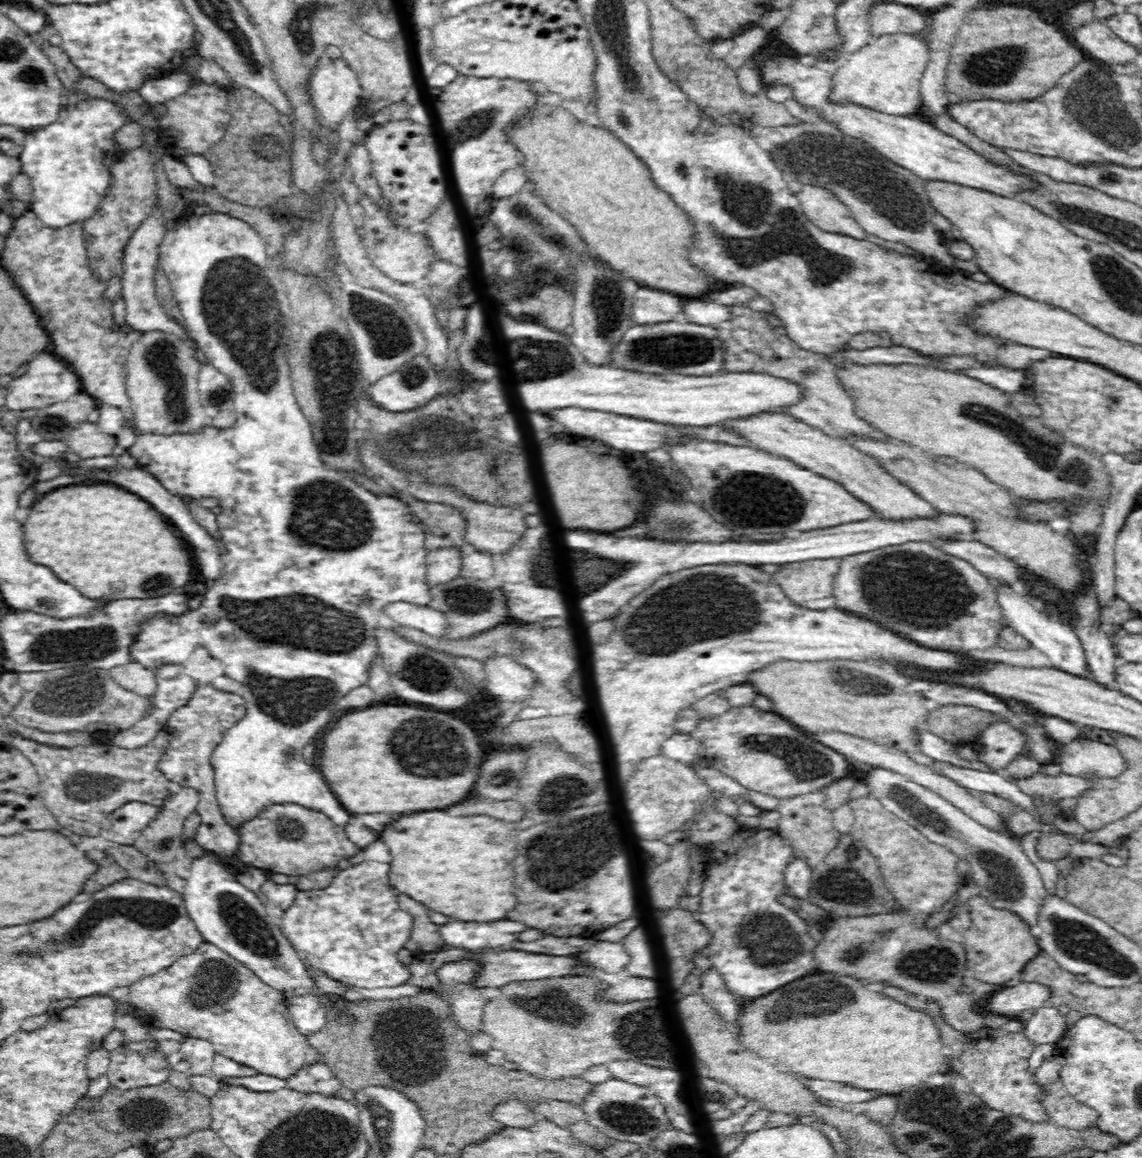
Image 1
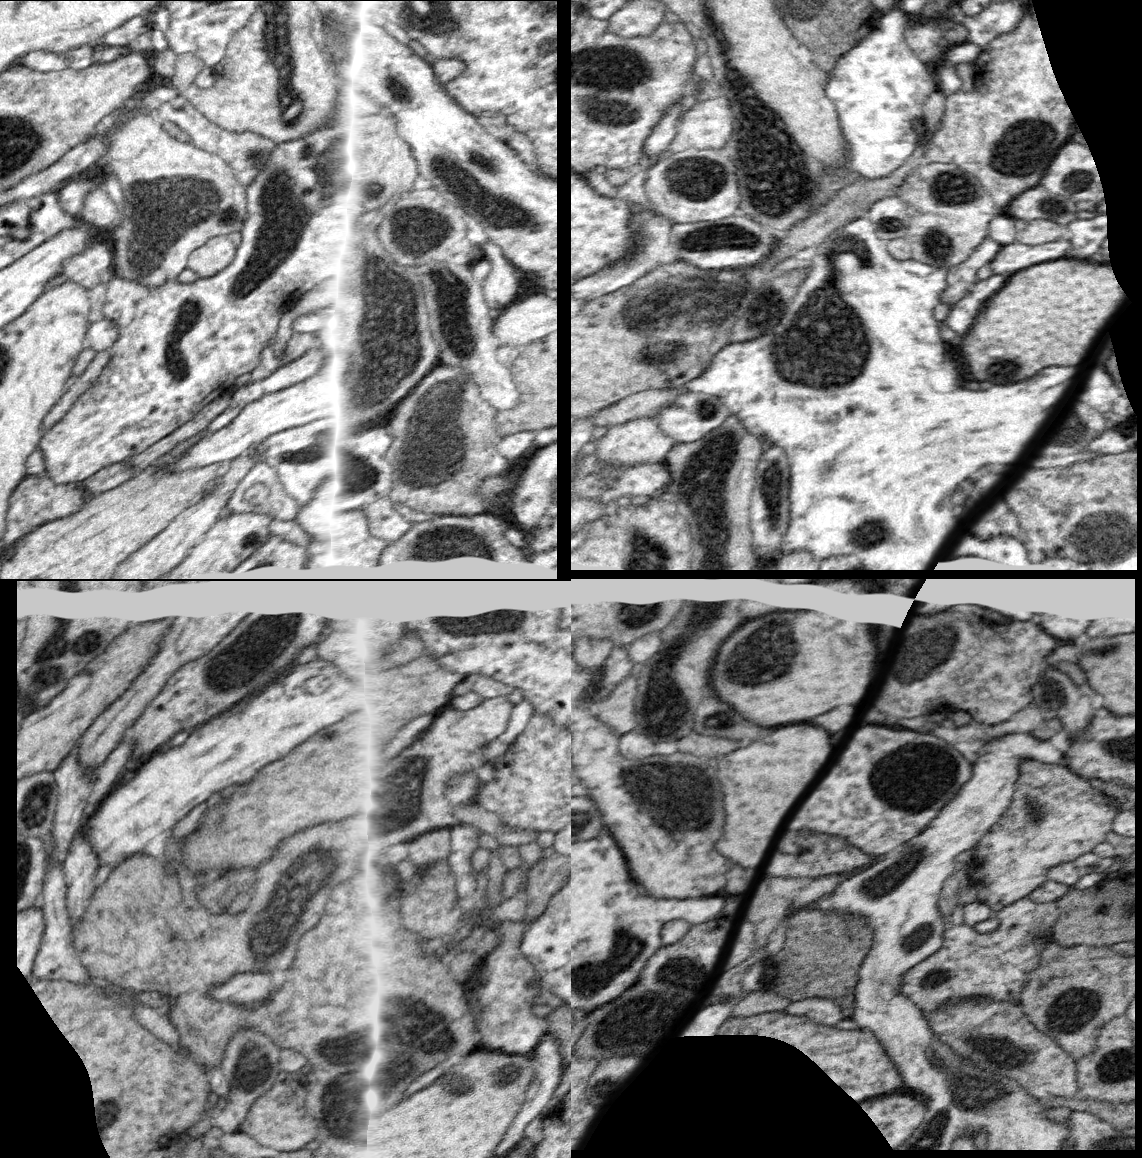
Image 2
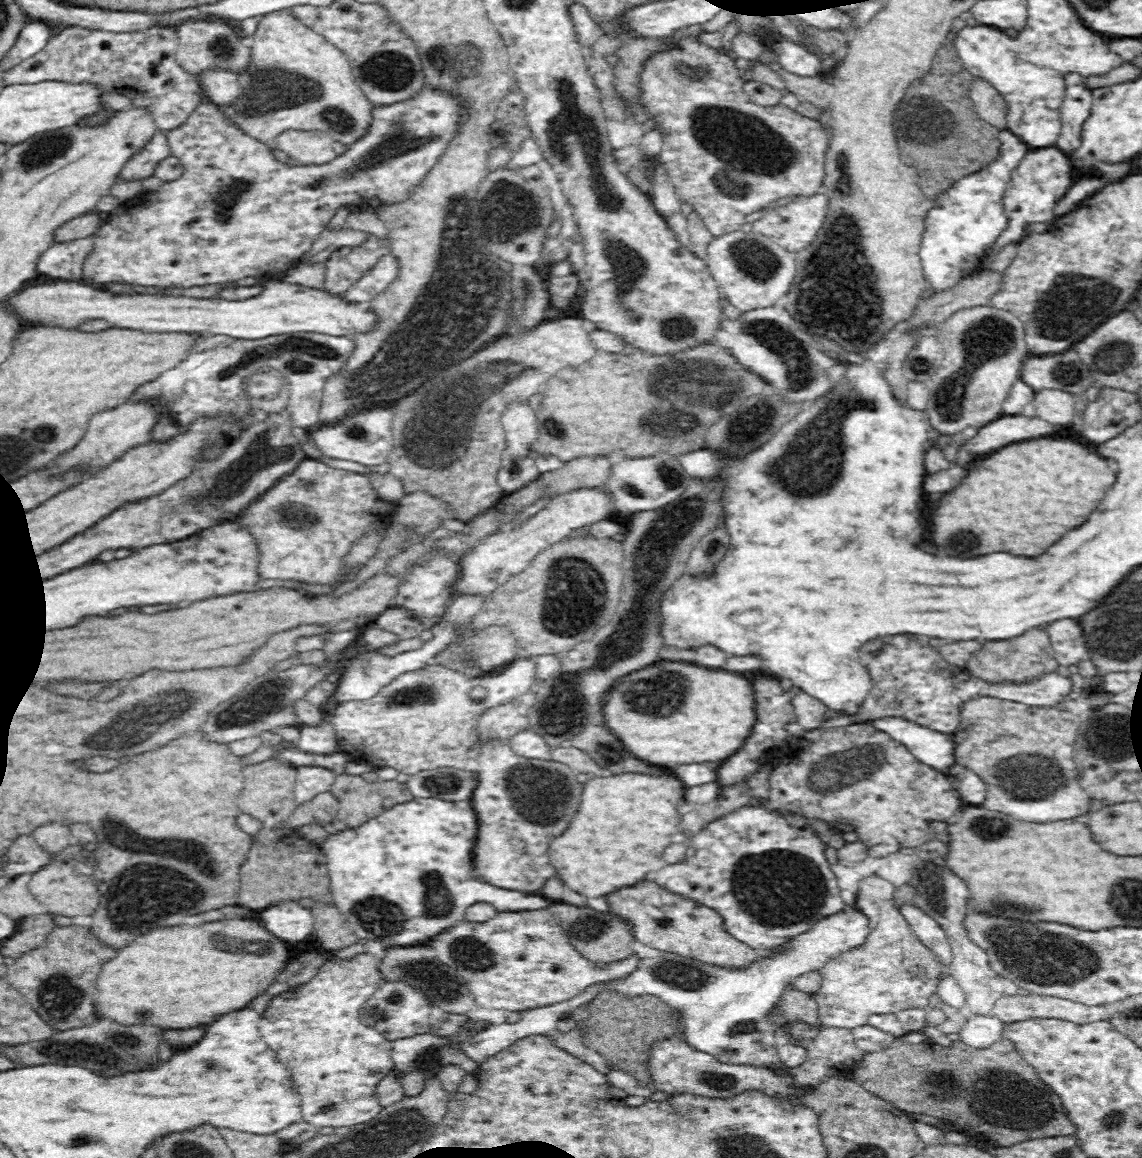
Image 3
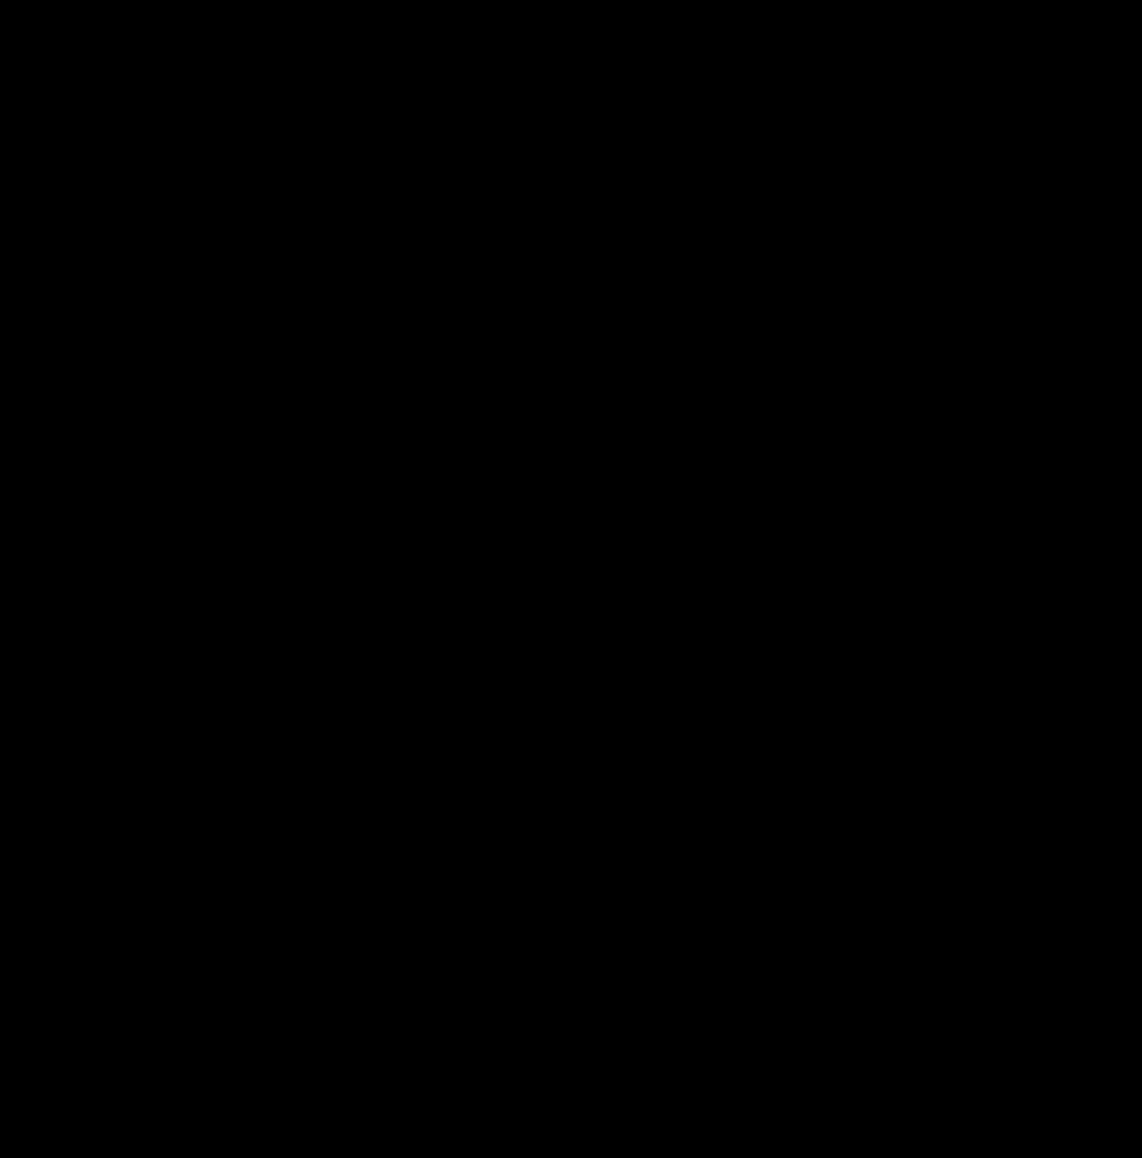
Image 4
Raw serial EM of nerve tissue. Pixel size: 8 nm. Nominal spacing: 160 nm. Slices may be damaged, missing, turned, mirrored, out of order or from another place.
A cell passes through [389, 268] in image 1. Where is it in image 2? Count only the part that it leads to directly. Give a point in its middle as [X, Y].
[707, 127]

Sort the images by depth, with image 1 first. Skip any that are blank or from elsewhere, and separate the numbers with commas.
1, 2, 3

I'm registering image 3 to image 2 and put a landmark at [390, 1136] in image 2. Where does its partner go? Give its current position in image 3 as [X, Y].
[154, 955]

